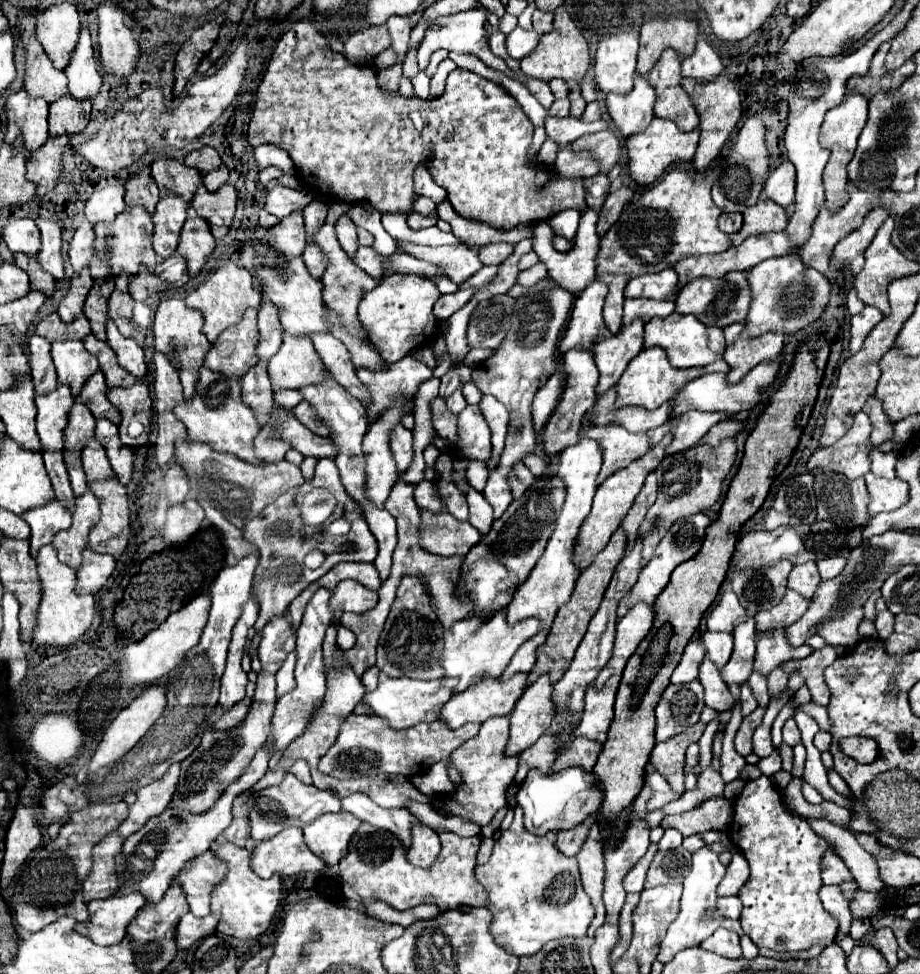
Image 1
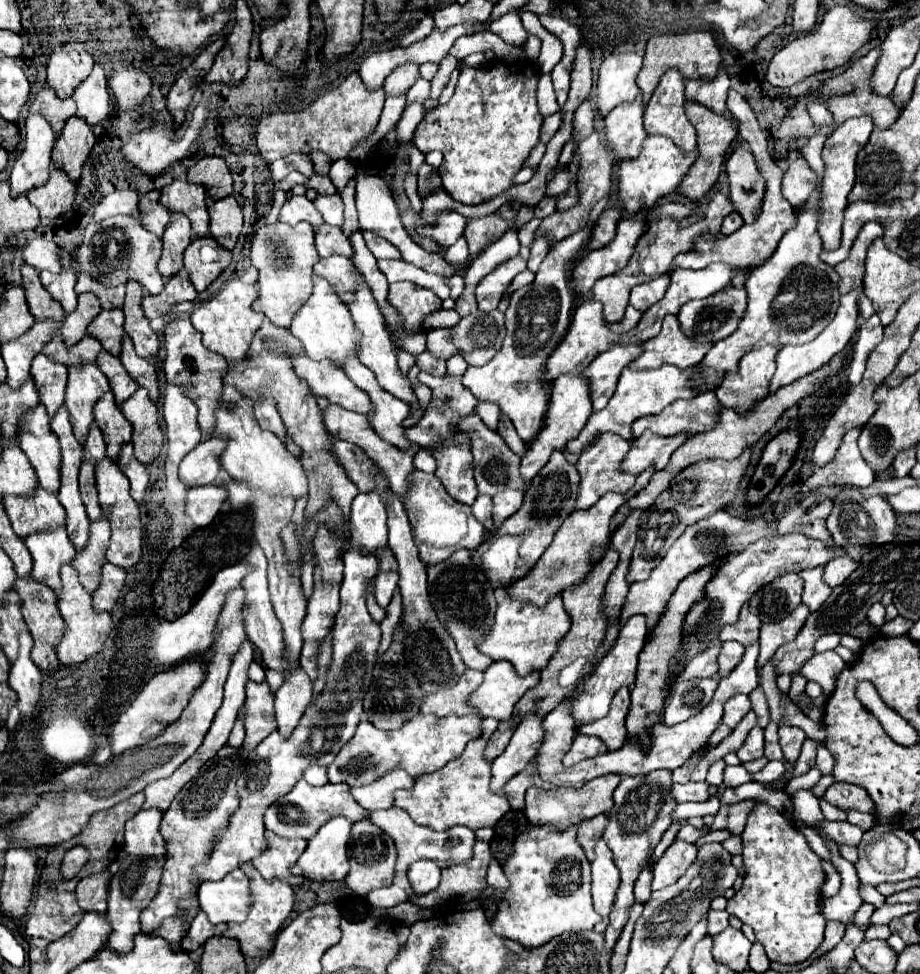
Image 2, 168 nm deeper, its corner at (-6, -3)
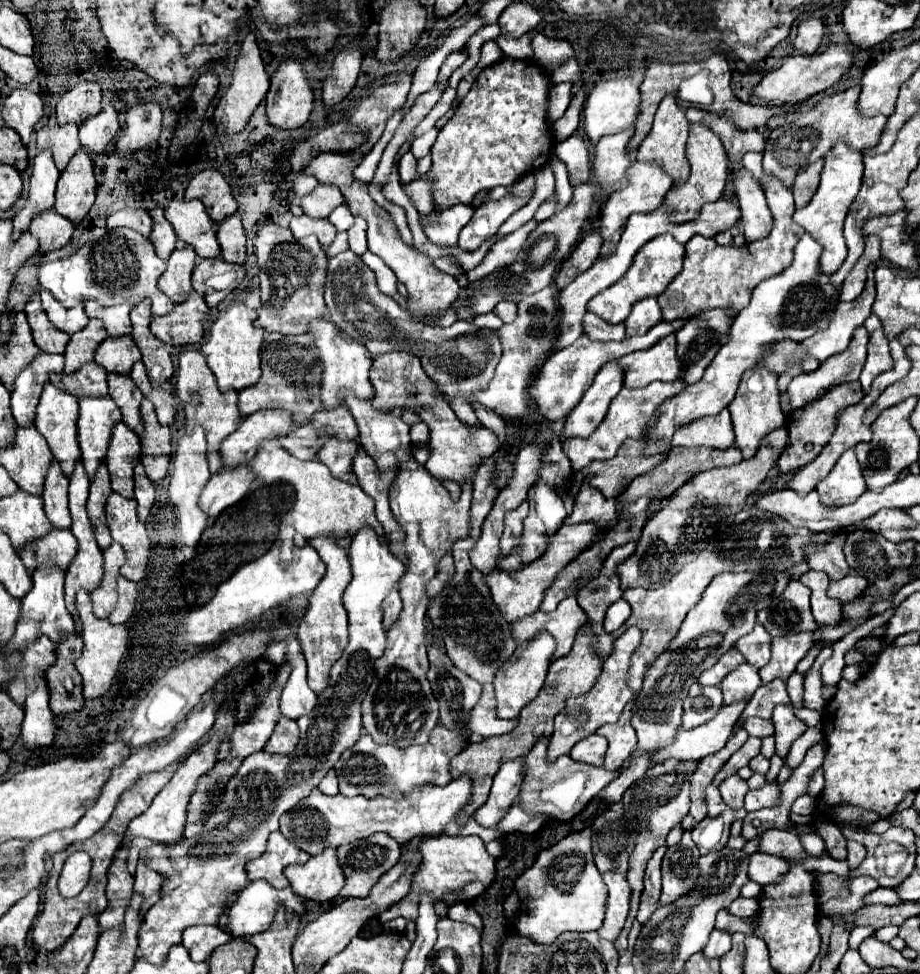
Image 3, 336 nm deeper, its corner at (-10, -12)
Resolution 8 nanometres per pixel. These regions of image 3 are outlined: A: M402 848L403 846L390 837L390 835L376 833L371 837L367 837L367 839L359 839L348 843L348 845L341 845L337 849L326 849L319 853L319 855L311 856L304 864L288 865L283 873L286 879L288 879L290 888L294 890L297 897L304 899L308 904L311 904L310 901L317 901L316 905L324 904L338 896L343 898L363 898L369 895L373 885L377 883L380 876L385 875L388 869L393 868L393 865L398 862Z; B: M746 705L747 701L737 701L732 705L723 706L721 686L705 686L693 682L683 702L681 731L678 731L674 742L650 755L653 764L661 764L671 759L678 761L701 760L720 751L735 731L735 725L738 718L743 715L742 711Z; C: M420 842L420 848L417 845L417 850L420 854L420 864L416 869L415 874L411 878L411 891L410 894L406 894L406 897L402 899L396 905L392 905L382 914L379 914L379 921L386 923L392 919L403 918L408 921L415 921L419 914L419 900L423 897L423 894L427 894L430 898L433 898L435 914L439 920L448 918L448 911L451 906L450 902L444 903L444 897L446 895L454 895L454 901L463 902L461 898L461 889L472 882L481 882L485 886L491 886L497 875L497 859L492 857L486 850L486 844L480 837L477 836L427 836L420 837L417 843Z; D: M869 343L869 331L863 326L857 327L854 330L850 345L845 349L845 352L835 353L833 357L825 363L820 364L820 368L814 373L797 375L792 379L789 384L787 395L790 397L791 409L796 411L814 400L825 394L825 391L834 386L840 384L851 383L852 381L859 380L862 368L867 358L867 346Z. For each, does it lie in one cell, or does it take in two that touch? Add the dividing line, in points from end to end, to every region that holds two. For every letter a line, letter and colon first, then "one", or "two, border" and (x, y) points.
A: two, border (337, 849), (335, 851), (336, 858), (344, 878), (339, 895)
B: two, border (723, 706), (710, 720), (693, 728), (682, 728)
C: one
D: one

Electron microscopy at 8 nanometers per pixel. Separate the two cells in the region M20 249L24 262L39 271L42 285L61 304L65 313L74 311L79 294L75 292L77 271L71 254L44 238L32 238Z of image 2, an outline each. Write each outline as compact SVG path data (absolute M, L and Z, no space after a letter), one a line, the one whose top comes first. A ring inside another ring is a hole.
M32 238L21 248L22 258L36 271L49 270L54 273L61 270L59 261L59 246L44 238Z
M60 248L59 261L61 270L56 273L49 270L39 271L40 281L46 291L61 304L65 313L70 314L76 309L79 298L79 294L75 292L77 271L74 267L74 258L66 249Z

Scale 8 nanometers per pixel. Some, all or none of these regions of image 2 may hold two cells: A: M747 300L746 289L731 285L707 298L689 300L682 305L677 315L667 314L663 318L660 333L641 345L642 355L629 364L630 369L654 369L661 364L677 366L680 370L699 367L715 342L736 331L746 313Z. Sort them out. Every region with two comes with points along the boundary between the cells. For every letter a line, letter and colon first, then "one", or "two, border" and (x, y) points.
A: two, border (677, 315), (678, 323), (687, 335), (700, 340), (710, 340), (714, 343)

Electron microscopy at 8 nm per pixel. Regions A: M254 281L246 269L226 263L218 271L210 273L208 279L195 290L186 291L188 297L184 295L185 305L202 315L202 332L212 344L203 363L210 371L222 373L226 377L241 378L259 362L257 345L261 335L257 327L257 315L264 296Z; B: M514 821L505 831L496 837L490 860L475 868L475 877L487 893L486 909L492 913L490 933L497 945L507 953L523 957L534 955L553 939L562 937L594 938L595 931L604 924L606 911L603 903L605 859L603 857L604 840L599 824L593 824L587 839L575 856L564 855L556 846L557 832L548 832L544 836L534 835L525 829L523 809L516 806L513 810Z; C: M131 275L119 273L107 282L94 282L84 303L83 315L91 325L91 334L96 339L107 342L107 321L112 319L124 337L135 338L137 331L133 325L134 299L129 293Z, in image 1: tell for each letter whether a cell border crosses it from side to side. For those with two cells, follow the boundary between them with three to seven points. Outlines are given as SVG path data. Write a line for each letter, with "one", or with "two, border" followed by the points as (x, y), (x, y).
A: two, border (257, 308), (250, 307), (240, 320), (229, 325), (213, 344)
B: two, border (575, 855), (582, 888), (590, 899), (594, 910), (593, 919), (586, 929), (587, 935)
C: two, border (114, 279), (114, 287), (107, 300), (109, 318)

